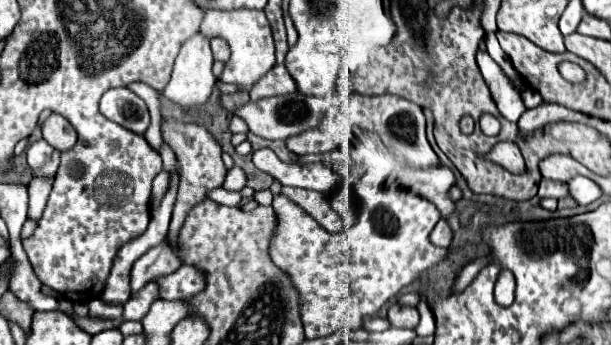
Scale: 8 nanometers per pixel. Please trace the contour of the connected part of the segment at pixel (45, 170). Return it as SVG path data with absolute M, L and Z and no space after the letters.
M56 151L56 153L54 153L54 157L50 157L50 159L44 163L44 167L42 167L42 169L38 169L38 171L32 171L32 177L36 177L36 175L48 175L48 177L56 175L58 163L60 163L60 153Z

